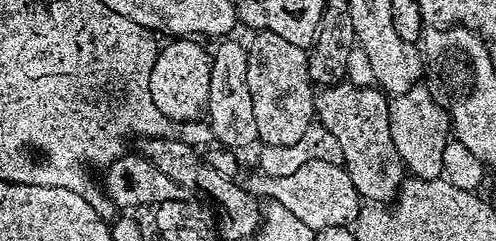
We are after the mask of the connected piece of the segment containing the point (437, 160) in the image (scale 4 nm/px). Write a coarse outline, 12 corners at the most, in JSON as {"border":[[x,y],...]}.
{"border":[[428,86],[390,102],[391,138],[408,172],[438,179],[451,133]]}

